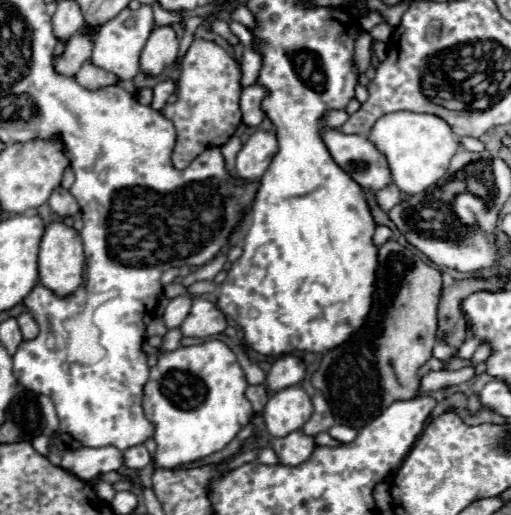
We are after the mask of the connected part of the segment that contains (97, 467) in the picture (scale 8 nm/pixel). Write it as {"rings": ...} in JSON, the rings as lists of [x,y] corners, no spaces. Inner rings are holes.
{"rings":[[[114,446],[104,448],[78,448],[66,450],[62,456],[62,468],[80,480],[90,480],[96,474],[118,470],[124,464],[122,452]]]}

